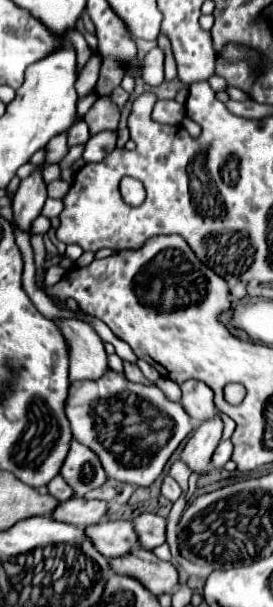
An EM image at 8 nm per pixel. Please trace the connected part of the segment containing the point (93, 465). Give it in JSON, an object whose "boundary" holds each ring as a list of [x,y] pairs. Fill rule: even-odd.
{"boundary":[[[71,441],[69,455],[61,467],[61,477],[73,489],[73,497],[83,497],[89,489],[101,487],[107,481],[97,455],[77,441]]]}

